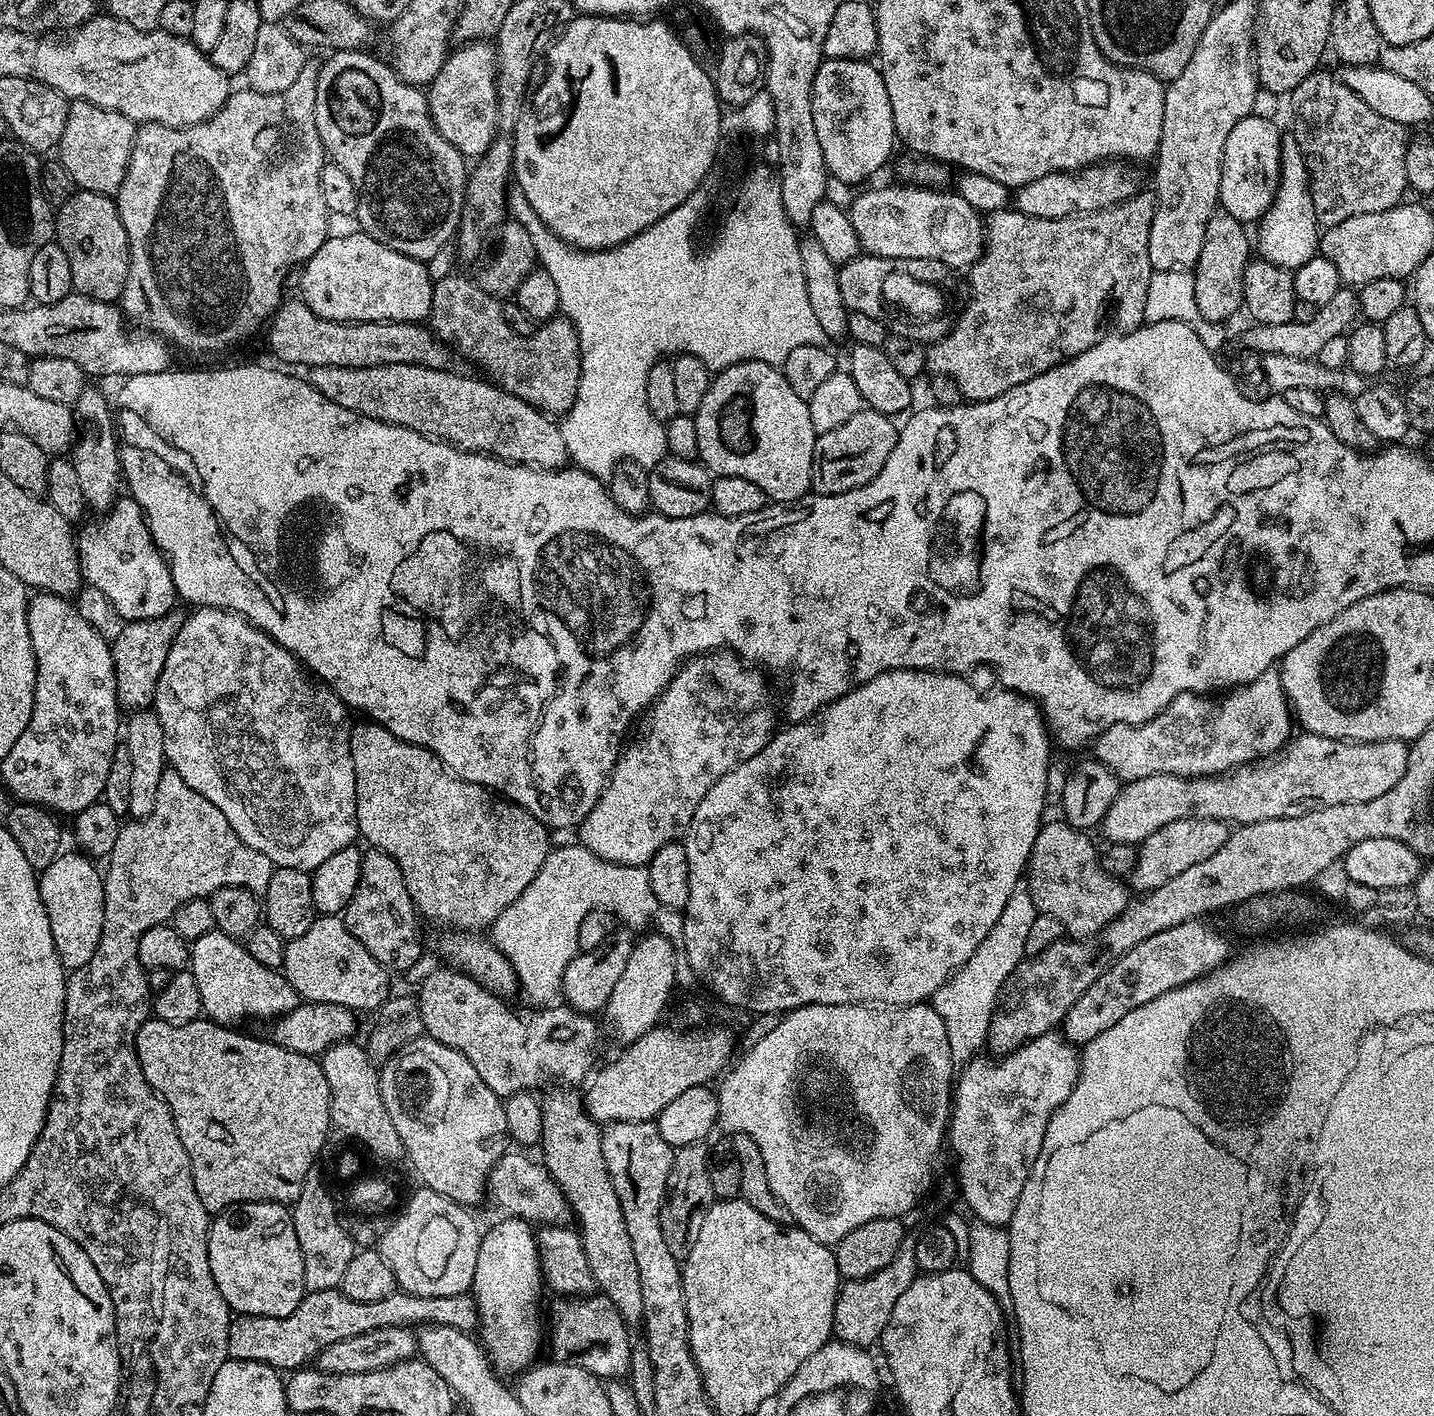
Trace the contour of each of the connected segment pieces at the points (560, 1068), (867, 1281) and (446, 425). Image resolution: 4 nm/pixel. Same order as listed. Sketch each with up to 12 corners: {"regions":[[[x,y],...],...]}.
{"regions":[[[459,970],[419,981],[423,1031],[507,1098],[593,1071],[591,1015],[532,1028]],[[916,1240],[864,1280],[841,1283],[832,1330],[868,1348],[920,1267]],[[421,364],[313,368],[330,402],[554,472],[559,423],[487,379]]]}

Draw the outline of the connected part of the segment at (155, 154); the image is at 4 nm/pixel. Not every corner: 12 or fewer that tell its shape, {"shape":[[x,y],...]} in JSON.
{"shape":[[320,69],[140,124],[118,301],[204,356],[327,242]]}

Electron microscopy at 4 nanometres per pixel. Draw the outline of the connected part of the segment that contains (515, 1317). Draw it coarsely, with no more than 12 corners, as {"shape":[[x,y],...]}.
{"shape":[[529,1221],[481,1235],[478,1340],[515,1374],[535,1361],[542,1275]]}

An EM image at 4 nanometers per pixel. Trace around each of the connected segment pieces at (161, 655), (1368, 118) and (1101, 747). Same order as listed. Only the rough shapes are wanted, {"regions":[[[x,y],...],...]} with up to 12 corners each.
{"regions":[[[185,613],[130,620],[111,641],[121,709],[153,699]],[[1336,75],[1290,93],[1319,227],[1394,208],[1407,127]],[[1275,667],[1115,724],[1094,759],[1121,782],[1218,776],[1293,739]]]}

